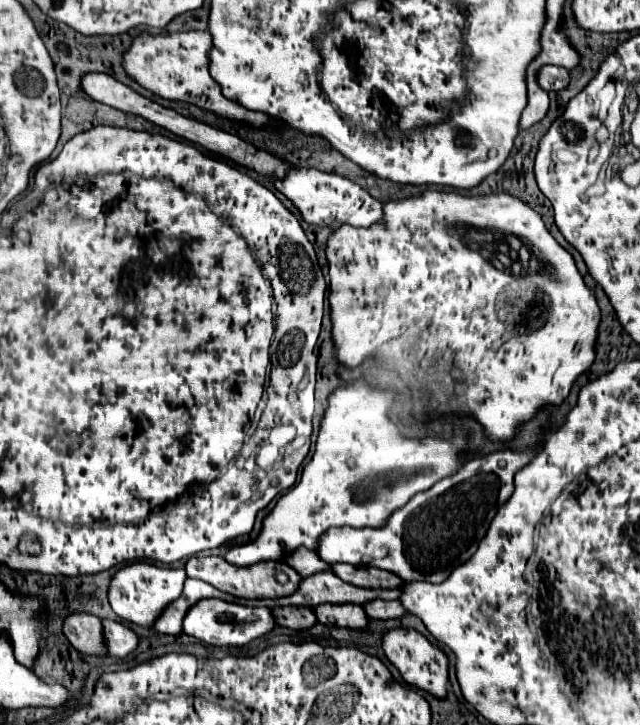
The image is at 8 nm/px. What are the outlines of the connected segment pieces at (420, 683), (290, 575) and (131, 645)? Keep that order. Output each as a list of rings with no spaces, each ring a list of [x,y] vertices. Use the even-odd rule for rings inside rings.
[[[391,629],[383,635],[383,651],[387,655],[387,659],[399,669],[401,677],[421,689],[431,693],[437,699],[445,699],[447,697],[447,687],[449,687],[449,657],[447,653],[443,653],[437,645],[433,645],[425,635],[413,631],[413,629]]]
[[[209,555],[209,557],[193,557],[187,561],[185,567],[187,567],[189,577],[201,579],[201,581],[217,587],[219,591],[231,593],[233,597],[245,597],[245,599],[287,597],[289,593],[293,593],[293,589],[297,589],[297,585],[303,579],[293,567],[285,565],[283,561],[261,561],[261,563],[255,563],[249,567],[235,567],[219,555]]]
[[[103,619],[103,627],[105,627],[105,639],[107,639],[107,647],[109,647],[111,655],[123,659],[123,657],[127,657],[129,653],[133,653],[137,649],[139,637],[125,623]]]

